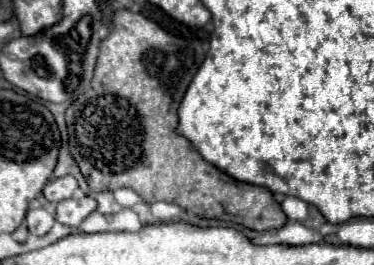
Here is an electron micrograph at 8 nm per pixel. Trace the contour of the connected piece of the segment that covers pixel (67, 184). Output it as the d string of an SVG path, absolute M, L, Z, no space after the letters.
M65 175L65 177L59 177L59 179L49 181L49 183L43 187L43 195L45 195L47 201L57 203L57 201L69 199L75 189L79 189L77 179L71 177L71 175Z

